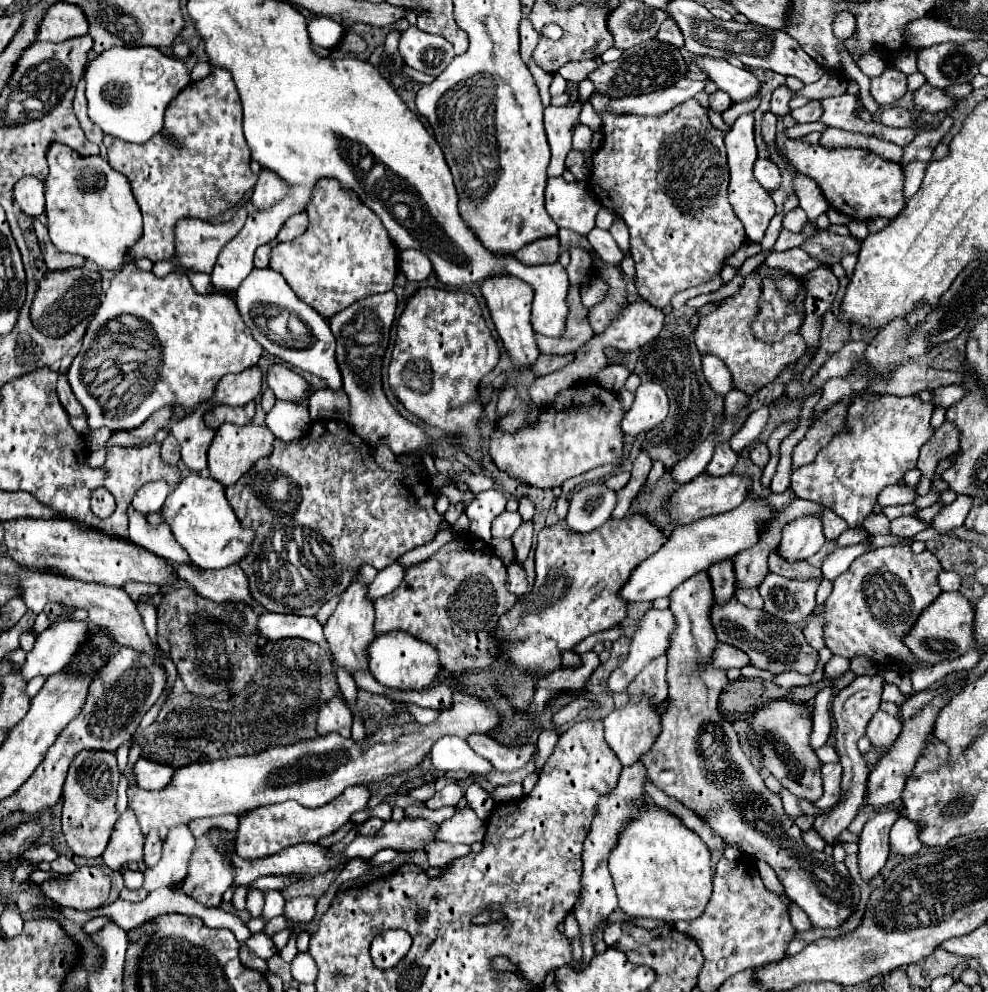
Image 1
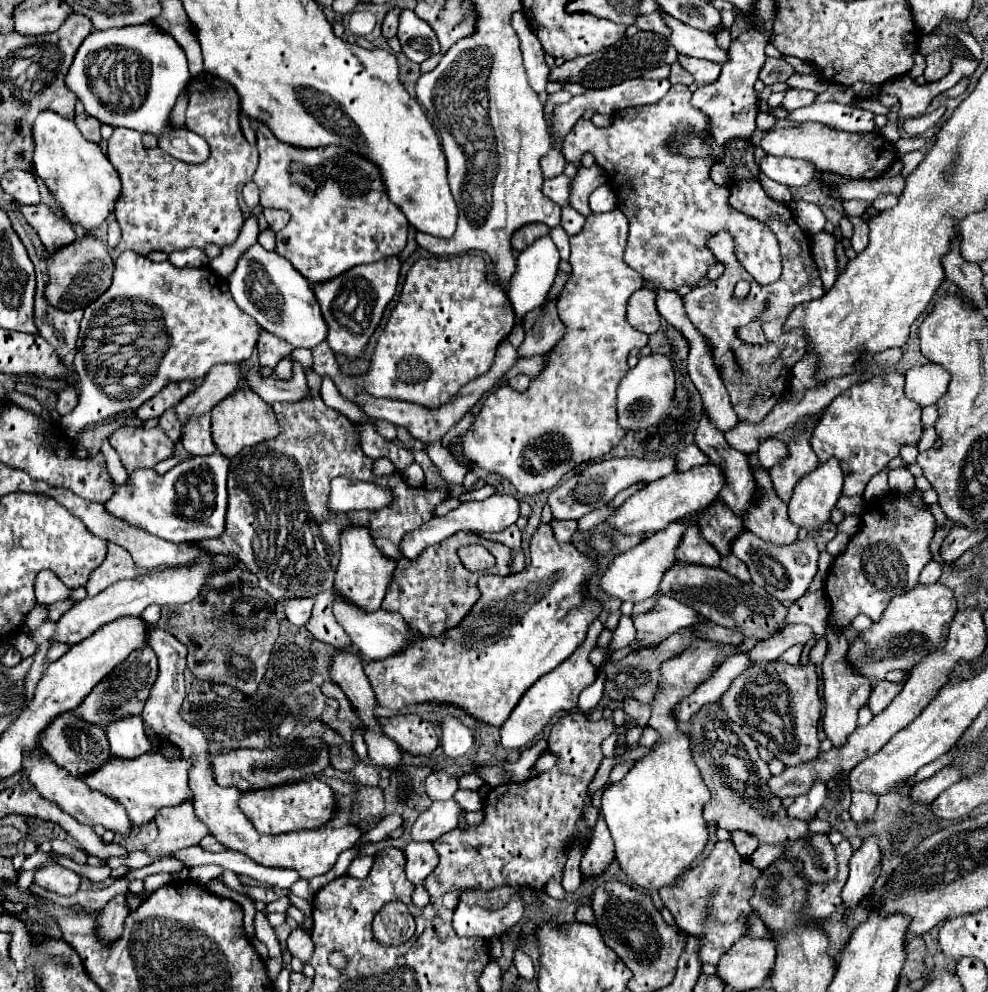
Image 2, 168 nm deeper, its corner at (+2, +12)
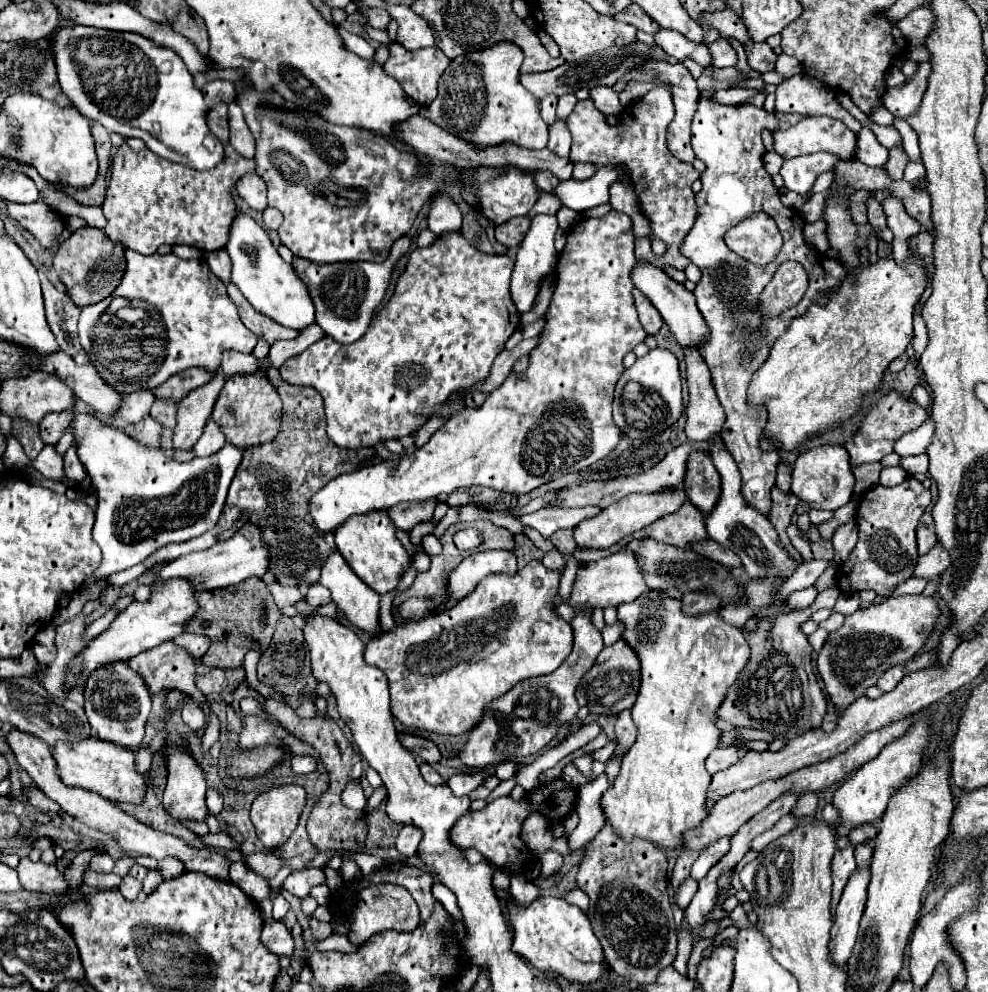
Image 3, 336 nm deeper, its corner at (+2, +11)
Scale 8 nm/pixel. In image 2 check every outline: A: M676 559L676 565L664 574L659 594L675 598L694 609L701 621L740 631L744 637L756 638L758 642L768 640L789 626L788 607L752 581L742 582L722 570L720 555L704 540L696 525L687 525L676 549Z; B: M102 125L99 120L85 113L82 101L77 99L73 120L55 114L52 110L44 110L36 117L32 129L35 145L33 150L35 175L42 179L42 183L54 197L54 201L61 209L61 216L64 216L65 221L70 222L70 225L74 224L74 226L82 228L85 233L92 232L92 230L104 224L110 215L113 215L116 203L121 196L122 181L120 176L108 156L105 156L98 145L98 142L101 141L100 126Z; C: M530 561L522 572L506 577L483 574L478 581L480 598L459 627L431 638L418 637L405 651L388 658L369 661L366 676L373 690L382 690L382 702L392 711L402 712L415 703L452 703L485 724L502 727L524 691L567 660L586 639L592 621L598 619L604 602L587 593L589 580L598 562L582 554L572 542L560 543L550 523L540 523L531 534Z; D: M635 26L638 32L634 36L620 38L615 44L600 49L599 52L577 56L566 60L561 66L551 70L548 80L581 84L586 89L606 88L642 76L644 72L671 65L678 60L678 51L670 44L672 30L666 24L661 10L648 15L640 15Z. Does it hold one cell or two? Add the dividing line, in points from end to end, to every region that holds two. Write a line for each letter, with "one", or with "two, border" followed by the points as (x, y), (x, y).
A: two, border (677, 563), (698, 565), (719, 567)
B: two, border (74, 119), (73, 122), (77, 129), (87, 139), (97, 143)
C: one
D: two, border (638, 29), (650, 30), (668, 37)

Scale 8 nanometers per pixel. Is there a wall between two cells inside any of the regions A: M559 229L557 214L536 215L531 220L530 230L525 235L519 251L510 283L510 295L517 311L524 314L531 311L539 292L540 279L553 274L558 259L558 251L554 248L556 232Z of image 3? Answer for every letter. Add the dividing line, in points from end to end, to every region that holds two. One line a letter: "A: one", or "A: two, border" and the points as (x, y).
A: one

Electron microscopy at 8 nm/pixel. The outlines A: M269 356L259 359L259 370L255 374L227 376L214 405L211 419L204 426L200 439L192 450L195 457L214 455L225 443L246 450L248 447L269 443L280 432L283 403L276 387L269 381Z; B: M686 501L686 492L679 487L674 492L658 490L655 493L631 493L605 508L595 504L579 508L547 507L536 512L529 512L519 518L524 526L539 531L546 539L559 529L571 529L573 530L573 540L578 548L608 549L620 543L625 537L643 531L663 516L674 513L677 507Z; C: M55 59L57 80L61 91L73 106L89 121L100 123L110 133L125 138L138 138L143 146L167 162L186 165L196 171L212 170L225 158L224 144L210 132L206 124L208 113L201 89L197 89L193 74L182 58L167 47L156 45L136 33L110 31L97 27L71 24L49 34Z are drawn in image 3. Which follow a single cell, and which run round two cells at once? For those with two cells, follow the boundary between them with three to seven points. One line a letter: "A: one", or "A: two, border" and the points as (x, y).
A: two, border (211, 417), (220, 429), (227, 441)
B: two, border (603, 508), (594, 517), (584, 518), (573, 530)
C: one

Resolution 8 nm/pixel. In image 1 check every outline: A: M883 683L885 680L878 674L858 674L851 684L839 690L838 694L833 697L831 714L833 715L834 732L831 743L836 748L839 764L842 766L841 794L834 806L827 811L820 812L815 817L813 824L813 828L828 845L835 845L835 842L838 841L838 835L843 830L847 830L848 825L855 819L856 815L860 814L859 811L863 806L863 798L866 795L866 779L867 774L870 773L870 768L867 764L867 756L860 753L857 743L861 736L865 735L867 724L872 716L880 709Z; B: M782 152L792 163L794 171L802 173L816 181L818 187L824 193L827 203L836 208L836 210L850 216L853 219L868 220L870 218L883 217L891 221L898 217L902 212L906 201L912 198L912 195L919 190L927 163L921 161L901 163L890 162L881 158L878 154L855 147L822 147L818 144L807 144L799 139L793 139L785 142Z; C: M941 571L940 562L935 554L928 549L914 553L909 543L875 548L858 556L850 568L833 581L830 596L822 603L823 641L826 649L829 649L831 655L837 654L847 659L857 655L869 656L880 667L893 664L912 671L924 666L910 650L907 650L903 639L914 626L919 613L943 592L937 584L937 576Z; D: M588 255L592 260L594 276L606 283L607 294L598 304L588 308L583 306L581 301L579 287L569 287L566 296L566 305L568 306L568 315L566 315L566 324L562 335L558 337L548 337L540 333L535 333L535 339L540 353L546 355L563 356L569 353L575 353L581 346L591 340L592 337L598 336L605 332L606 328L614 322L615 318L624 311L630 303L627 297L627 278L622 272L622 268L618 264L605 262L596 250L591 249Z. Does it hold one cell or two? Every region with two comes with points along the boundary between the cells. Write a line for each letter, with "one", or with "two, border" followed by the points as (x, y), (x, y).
A: one
B: two, border (902, 165), (904, 177), (902, 197), (905, 201)
C: one
D: two, border (589, 308), (586, 320), (594, 336)

